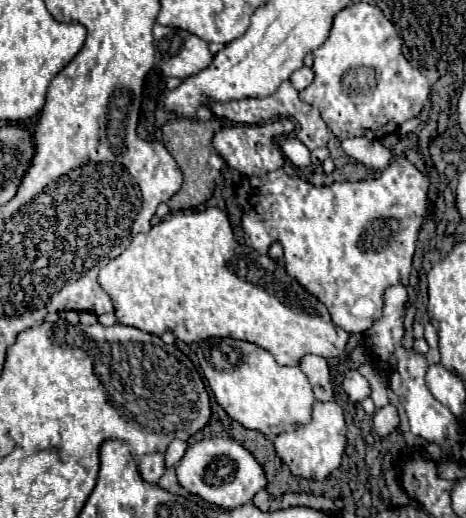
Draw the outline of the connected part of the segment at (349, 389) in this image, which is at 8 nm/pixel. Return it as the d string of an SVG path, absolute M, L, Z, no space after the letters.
M346 371L342 387L352 403L362 403L366 397L370 397L370 383L358 371Z

